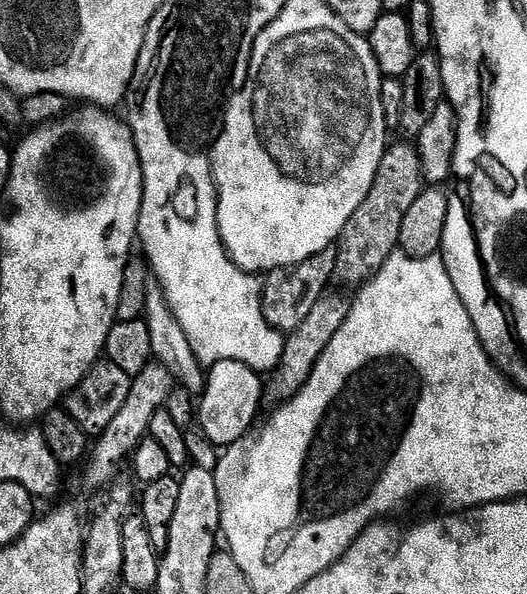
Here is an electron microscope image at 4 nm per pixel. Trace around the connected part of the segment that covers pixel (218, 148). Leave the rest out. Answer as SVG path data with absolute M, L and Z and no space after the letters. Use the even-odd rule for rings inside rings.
M233 97L222 117L222 128L215 145L210 150L212 177L216 180L216 206L220 238L228 249L228 256L239 269L253 275L264 275L274 269L301 265L306 259L318 255L324 249L333 248L339 242L350 215L362 207L362 199L370 195L370 189L334 189L332 183L292 183L280 177L278 169L260 149L250 115L244 115L244 107Z

